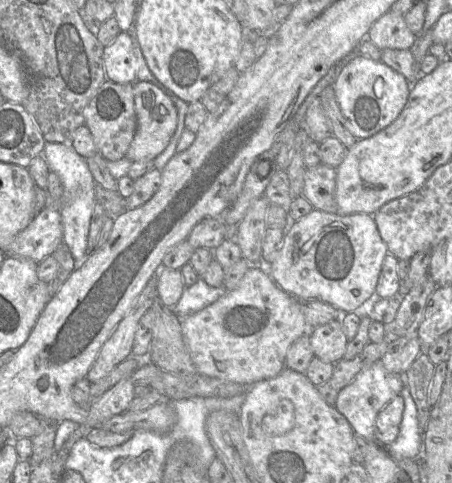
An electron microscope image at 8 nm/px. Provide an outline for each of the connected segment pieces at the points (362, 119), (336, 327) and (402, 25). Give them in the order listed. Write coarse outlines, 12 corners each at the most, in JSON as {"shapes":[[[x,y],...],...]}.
{"shapes":[[[359,52],[333,84],[347,128],[369,138],[394,122],[411,86]],[[341,318],[310,329],[315,357],[343,359],[348,339]],[[388,10],[366,38],[380,50],[410,49],[416,35]]]}

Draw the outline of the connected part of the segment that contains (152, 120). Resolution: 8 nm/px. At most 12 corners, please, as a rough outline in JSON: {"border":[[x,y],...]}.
{"border":[[133,83],[137,129],[126,157],[154,160],[178,124],[171,97]]}

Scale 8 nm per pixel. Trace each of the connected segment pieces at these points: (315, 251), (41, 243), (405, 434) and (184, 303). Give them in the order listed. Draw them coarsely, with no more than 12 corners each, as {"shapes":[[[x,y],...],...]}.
{"shapes":[[[313,209],[267,271],[341,314],[374,293],[374,217]],[[45,207],[7,255],[39,263],[62,242],[61,213]],[[408,385],[398,437],[387,452],[395,461],[423,452],[415,402]],[[202,278],[184,292],[173,308],[181,319],[197,313],[227,293]]]}

